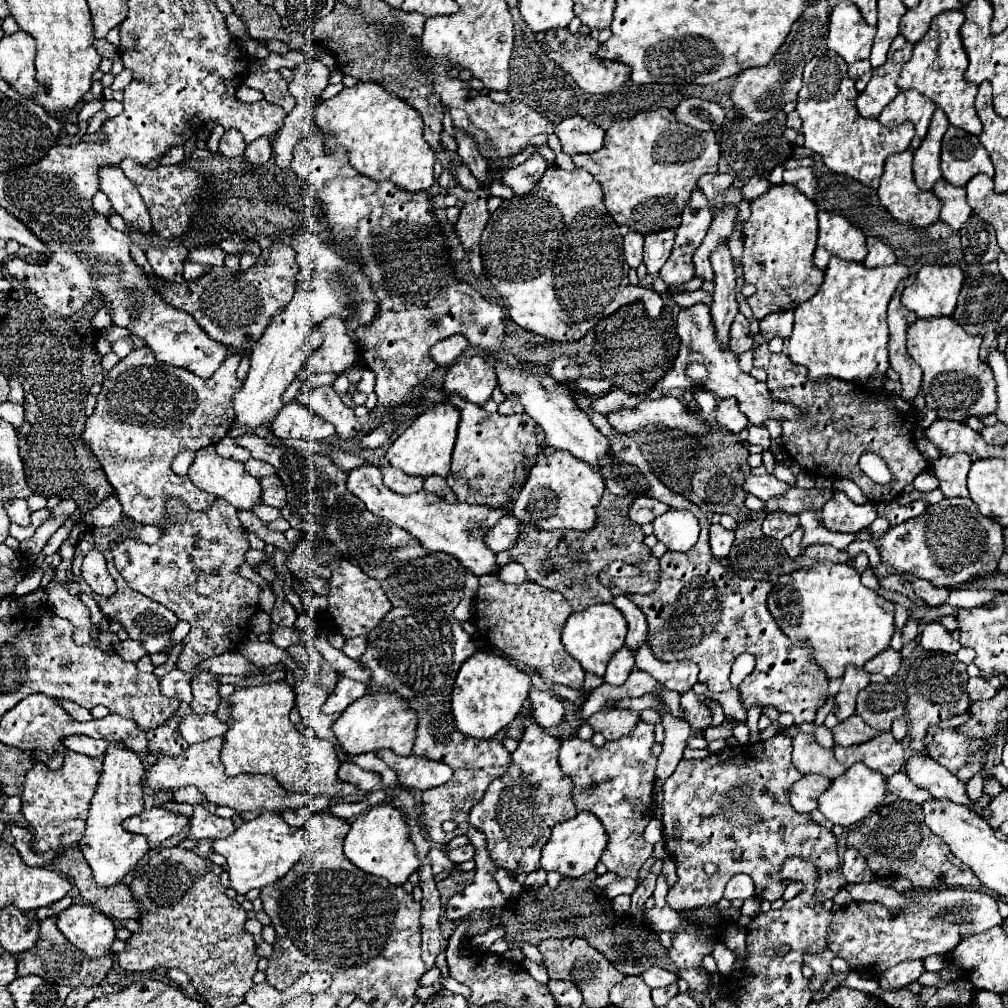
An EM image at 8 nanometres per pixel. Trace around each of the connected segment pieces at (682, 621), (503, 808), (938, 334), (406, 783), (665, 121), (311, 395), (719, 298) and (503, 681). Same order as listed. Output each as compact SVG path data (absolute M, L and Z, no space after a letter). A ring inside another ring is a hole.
M571 389L575 403L583 409L592 424L606 437L610 437L611 448L617 459L640 471L647 479L649 489L645 489L647 497L655 497L669 507L689 509L695 513L701 525L699 541L687 553L665 553L665 561L661 557L661 583L651 595L627 595L643 615L649 625L649 645L659 661L695 661L699 665L701 683L711 693L723 693L733 689L729 681L731 665L741 653L755 655L755 669L749 673L741 687L737 689L741 695L741 703L745 709L755 705L767 707L773 705L779 713L791 713L795 723L813 723L815 713L827 699L827 677L819 665L811 659L811 647L795 647L791 639L779 629L771 613L767 611L765 599L771 591L769 581L751 581L735 577L729 569L729 563L711 555L709 549L709 521L705 513L685 499L679 493L667 489L651 471L647 461L643 459L638 445L628 445L634 439L617 432L608 423L605 415L595 412L591 406L591 397L585 393L577 393ZM619 438L624 438L619 440ZM619 445L625 445L619 449Z
M523 709L523 737L513 753L507 775L497 777L483 799L471 807L469 825L485 833L491 859L507 869L513 877L519 873L537 871L541 849L547 843L551 829L575 817L571 799L571 779L561 771L557 761L559 739L549 735L541 725L535 725L531 709Z
M951 317L917 319L907 329L907 351L923 369L925 407L935 411L939 419L965 421L975 415L979 419L995 413L997 393L991 367L979 359L981 339L965 333Z
M381 749L377 751L377 757L381 761L385 761L399 777L399 783L407 789L431 789L431 787L439 787L443 783L447 783L453 775L453 769L445 763L439 761L431 761L425 757L401 757L389 749Z
M657 109L615 121L607 129L605 145L599 151L579 153L579 157L571 159L599 181L605 207L619 225L649 235L680 226L681 211L697 187L697 179L703 173L717 173L719 153L713 131L697 131L677 123L669 109Z
M329 385L311 389L311 391L303 391L293 401L307 405L319 417L333 423L335 429L337 429L337 435L341 439L351 439L361 431L361 423L353 415L353 409L347 407L341 401L341 397L333 391L333 387L329 387Z
M727 243L719 245L713 255L711 255L711 265L715 271L715 291L713 291L713 307L711 307L711 317L713 317L713 327L715 327L715 337L723 349L729 347L729 329L739 313L739 305L735 301L737 293L737 275L733 267L733 259L729 255Z
M485 651L473 653L459 669L451 693L455 727L473 739L493 739L517 717L519 709L527 701L529 689L531 677L525 671L513 667L505 657Z

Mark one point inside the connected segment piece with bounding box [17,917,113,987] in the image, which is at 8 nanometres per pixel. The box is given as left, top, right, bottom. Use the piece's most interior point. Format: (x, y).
(54, 958)

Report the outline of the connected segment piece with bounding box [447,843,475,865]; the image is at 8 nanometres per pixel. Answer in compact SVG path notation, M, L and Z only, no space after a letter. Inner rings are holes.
M469 843L469 845L465 845L465 847L459 847L459 849L455 849L455 851L447 851L447 855L449 855L449 859L453 861L453 863L463 863L463 861L469 861L469 859L473 859L473 855L475 855L475 849L473 849L473 845Z

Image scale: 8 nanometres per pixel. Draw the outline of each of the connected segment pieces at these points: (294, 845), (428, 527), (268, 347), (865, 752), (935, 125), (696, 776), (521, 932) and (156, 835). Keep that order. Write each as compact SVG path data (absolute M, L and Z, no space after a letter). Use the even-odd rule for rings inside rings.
M263 811L253 821L243 823L231 837L217 839L213 843L213 849L227 859L231 887L239 895L245 895L251 889L263 889L265 885L271 885L277 879L281 879L301 859L307 847L309 841L305 829L291 827L281 819L281 815L273 811Z
M529 457L523 465L519 465L515 469L515 481L511 483L511 489L509 489L507 507L499 507L499 509L491 509L487 505L467 505L467 503L459 503L459 501L447 503L441 497L437 497L429 491L423 491L423 489L419 493L411 493L411 495L397 495L383 485L381 473L375 465L361 465L357 469L351 469L349 477L347 477L347 489L353 495L357 495L373 515L383 517L383 519L391 521L393 525L409 531L429 551L451 553L465 565L465 569L469 569L477 577L481 577L487 573L497 573L495 571L495 567L497 567L495 553L483 545L483 531L493 527L503 515L507 515L513 509L513 501L519 495L519 489L523 487L523 481L525 481L525 473L535 463L537 463L537 457Z
M313 233L293 235L291 247L297 253L295 261L299 263L297 291L291 303L279 313L279 317L271 319L271 325L259 339L259 345L253 347L247 379L233 397L233 425L241 429L263 427L279 415L279 409L283 409L281 399L285 389L293 383L297 373L307 365L309 355L321 343L321 333L317 331L317 325L325 317L339 315L349 323L349 329L357 329L359 325L369 323L377 313L377 297L369 287L369 277L361 273L355 261L341 257L339 251L335 251L329 243L321 241L321 237Z
M881 733L879 737L865 741L861 745L851 747L833 747L837 761L841 761L845 767L851 767L853 763L861 761L867 767L881 771L885 777L891 777L897 773L905 763L905 749L899 741L893 739L891 733Z
M935 109L927 137L913 151L913 175L919 189L931 189L935 181L941 177L939 169L939 155L941 155L941 139L949 127L949 121L943 109Z
M775 735L767 741L759 741L755 745L743 745L737 749L723 749L721 753L715 753L707 759L681 759L673 775L663 783L663 841L665 849L671 857L677 861L677 875L679 881L675 883L673 889L667 893L667 905L671 909L683 913L691 911L695 907L707 905L711 907L723 897L725 883L737 875L737 873L747 873L753 883L759 899L767 901L777 901L783 895L781 879L779 879L779 865L789 857L805 857L811 859L817 869L819 869L819 883L815 897L817 901L827 901L837 895L841 889L841 877L839 877L839 855L837 855L837 839L833 837L831 829L821 827L809 819L809 815L795 813L791 803L789 803L789 787L803 777L791 763L791 737L787 735ZM743 849L741 859L733 859L733 851ZM705 863L715 863L717 873L707 875L703 871Z
M595 871L579 877L579 879L567 879L563 877L561 885L557 889L551 889L549 885L543 885L543 887L527 887L523 889L517 897L511 897L507 899L507 903L503 905L501 913L495 915L495 919L499 917L501 925L505 927L505 943L511 947L511 949L521 949L525 943L529 945L539 945L543 939L549 939L549 937L585 937L587 943L595 949L599 949L599 953L603 953L611 963L617 963L615 969L623 975L639 975L641 971L657 965L657 967L663 967L671 973L677 975L677 969L675 969L675 963L671 961L669 957L669 951L661 945L659 941L659 935L649 929L647 923L639 923L635 921L631 915L617 915L611 907L611 899L601 891L593 891L591 889L591 883L597 879L599 875Z
M151 809L141 815L129 817L123 821L123 827L131 833L141 833L147 837L149 849L159 847L165 839L181 833L187 827L189 819L179 813L171 813L167 809Z

